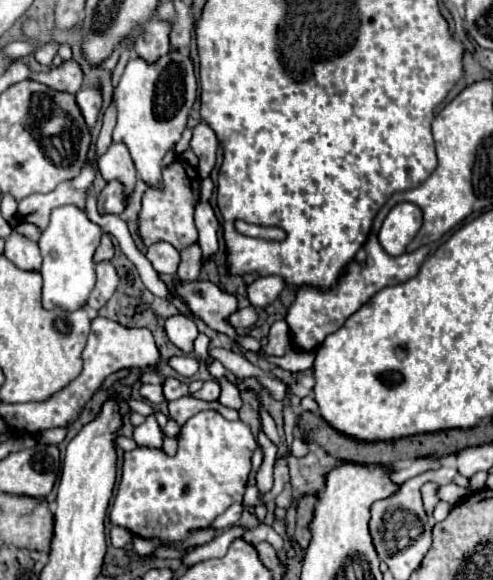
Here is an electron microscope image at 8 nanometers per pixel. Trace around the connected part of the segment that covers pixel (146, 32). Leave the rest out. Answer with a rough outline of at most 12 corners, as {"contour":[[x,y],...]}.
{"contour":[[151,18],[135,40],[147,64],[169,52],[167,22]]}

